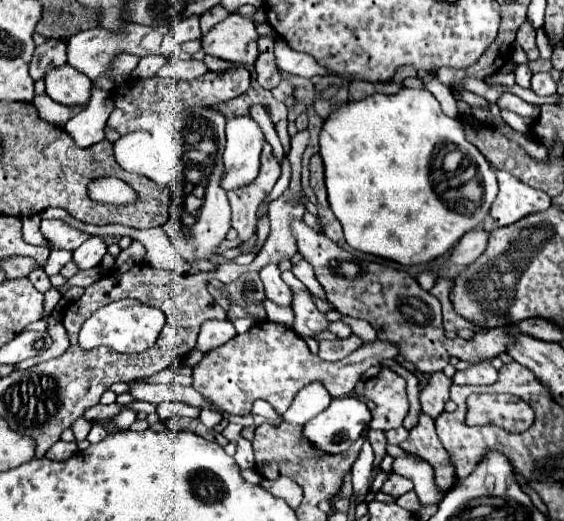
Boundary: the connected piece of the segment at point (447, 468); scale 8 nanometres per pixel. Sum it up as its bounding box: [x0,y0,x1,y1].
[399,412,455,496]

